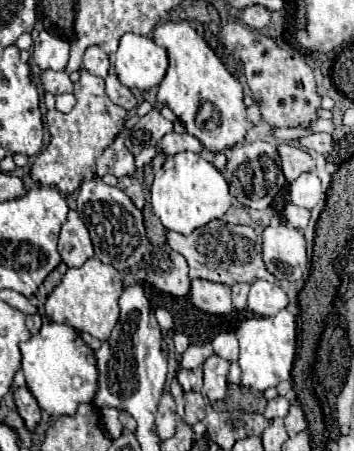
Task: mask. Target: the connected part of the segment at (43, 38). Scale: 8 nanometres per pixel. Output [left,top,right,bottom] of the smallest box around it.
[33,31,69,71]

